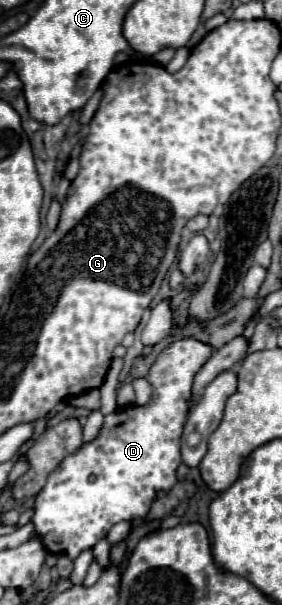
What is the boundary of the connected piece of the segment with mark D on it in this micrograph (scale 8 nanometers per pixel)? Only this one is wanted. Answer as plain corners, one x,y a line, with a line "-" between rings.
180,338
170,342
154,360
146,380
150,382
154,394
148,404
144,406
126,406
116,408
114,412
104,416
104,426
100,434
92,442
84,442
74,454
68,454
60,466
50,474
46,486
36,494
34,500
34,534
32,538
38,538
42,546
50,554
66,554
68,558
76,558
82,550
92,550
98,540
102,540
108,530
126,520
126,522
138,522
146,518
150,512
152,502
156,500
156,494
162,490
172,490
172,486
178,482
176,470
180,466
180,434
186,424
188,412
192,408
192,382
196,372
206,364
206,360
212,356
214,348
210,344
204,344
196,338

